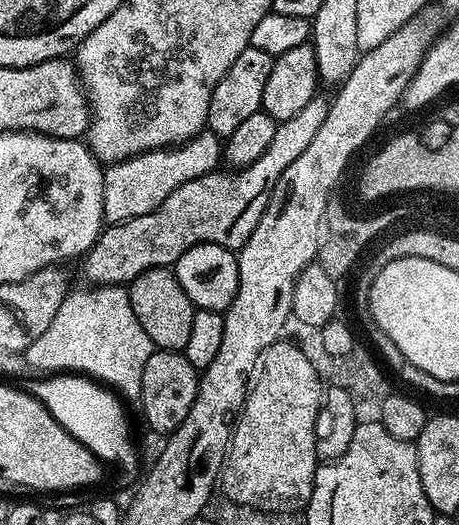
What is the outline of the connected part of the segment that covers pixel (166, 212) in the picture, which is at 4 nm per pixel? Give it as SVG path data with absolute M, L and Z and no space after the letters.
M315 95L304 107L300 107L300 111L296 111L296 115L292 115L292 119L278 122L276 136L268 151L264 151L256 163L226 171L230 173L215 171L188 183L180 183L180 187L176 187L176 191L172 191L172 195L168 195L156 211L136 215L136 219L107 224L93 247L81 258L82 273L90 280L87 282L91 286L126 287L144 271L173 267L184 251L204 243L235 251L241 249L248 235L256 231L256 223L260 223L260 215L264 215L272 187L276 187L284 167L293 163L308 143L312 143L312 135L320 131L320 123L324 123L329 106L327 98Z

